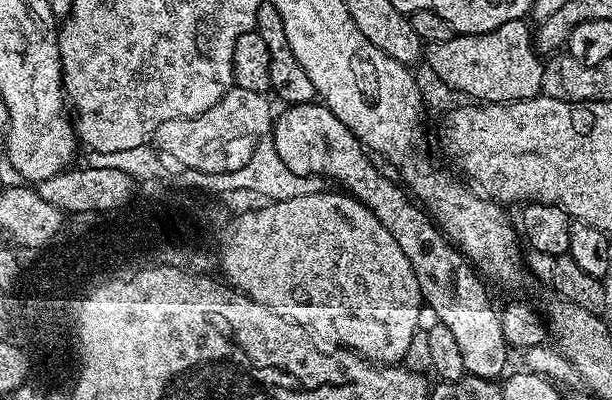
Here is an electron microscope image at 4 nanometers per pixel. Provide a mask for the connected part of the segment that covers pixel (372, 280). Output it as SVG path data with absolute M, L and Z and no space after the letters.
M300 197L298 201L285 201L285 205L276 205L273 209L253 207L246 213L237 213L233 219L235 228L227 231L225 237L225 270L229 277L233 277L235 284L241 285L242 291L253 293L257 301L265 301L266 307L277 309L277 313L285 317L297 317L300 325L309 325L305 332L326 346L340 347L350 353L356 353L358 357L364 357L366 362L380 363L382 366L397 365L403 361L411 345L412 337L419 330L419 315L423 302L419 291L419 281L415 279L415 271L411 263L403 255L399 243L391 239L391 231L387 231L387 227L383 227L379 219L365 213L361 205L353 205L353 201L345 201L345 197Z

